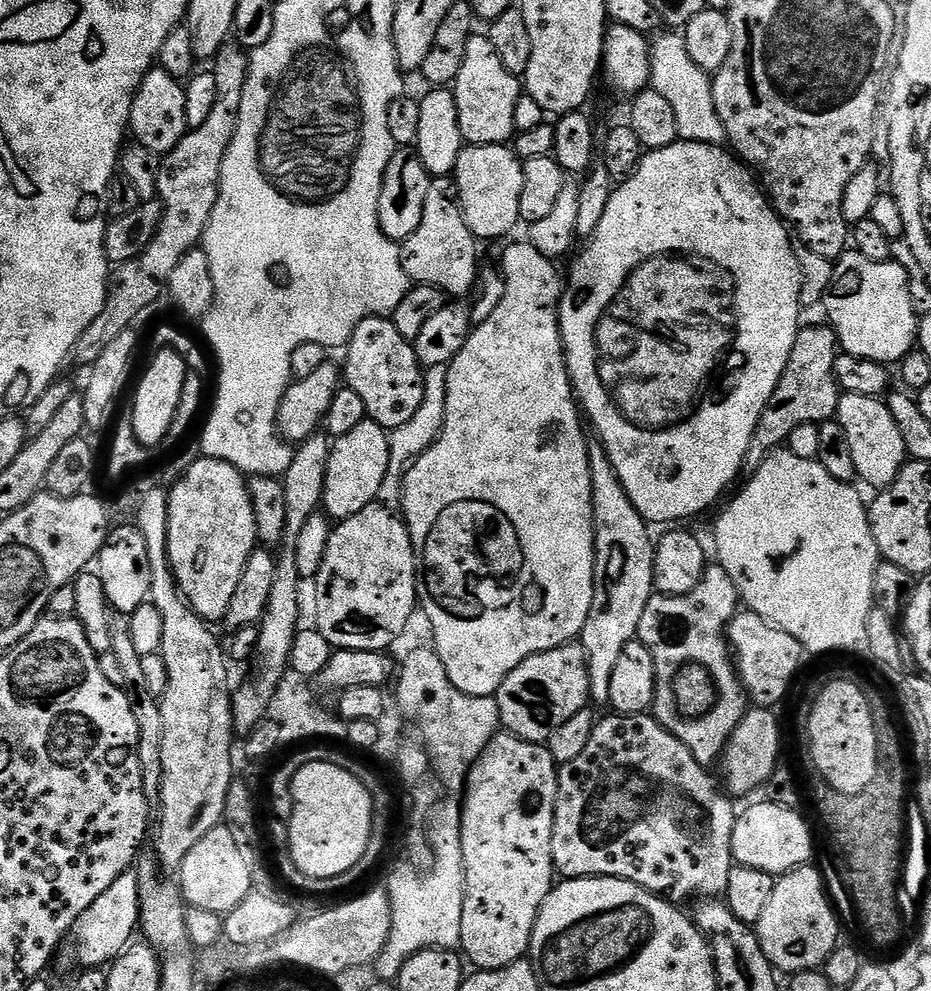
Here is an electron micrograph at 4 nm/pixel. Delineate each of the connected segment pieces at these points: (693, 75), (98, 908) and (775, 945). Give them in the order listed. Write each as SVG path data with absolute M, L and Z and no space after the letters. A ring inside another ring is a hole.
M676 32L659 33L651 41L649 52L651 54L650 86L673 107L680 140L723 145L727 141L727 136L722 120L718 118L717 107L714 106L711 75L704 72L690 58L683 35Z
M135 871L123 872L114 882L110 882L110 890L106 890L78 918L78 922L73 926L71 935L76 936L76 941L72 945L69 943L68 956L79 967L84 970L96 970L101 966L111 965L113 960L120 957L121 952L133 943L137 935L140 922L140 899L138 898L138 882Z
M813 866L793 868L776 880L774 890L770 894L770 902L766 902L766 910L762 910L762 918L754 926L754 931L760 937L760 945L773 969L781 973L795 974L811 972L819 969L828 961L828 955L838 946L836 940L840 936L840 924L836 921L836 912L824 893L824 880L820 872Z

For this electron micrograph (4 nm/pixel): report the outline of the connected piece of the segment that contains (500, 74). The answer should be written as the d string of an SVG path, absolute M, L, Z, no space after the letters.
M474 34L466 42L466 59L454 85L458 106L458 126L465 141L474 144L507 145L517 135L514 126L514 106L522 94L521 81L498 58L498 50L489 42L487 35Z

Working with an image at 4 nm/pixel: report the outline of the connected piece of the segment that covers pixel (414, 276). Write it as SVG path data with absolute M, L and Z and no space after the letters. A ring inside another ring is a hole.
M448 178L433 179L426 190L426 206L422 206L422 222L418 222L418 230L400 244L402 266L409 281L413 285L429 284L448 298L464 298L478 284L476 247L478 241L460 213L455 183Z

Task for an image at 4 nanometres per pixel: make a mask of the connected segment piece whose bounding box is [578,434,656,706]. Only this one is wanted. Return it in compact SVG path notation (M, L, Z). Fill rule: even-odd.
M596 435L588 436L588 445L586 446L586 454L590 462L590 486L592 487L592 525L596 531L596 561L594 562L594 602L590 606L590 614L586 618L586 626L580 631L578 637L579 643L584 645L584 653L588 655L588 694L593 705L608 704L610 698L610 674L614 674L614 665L618 662L618 654L622 654L622 646L626 646L631 640L637 639L640 623L642 622L642 610L646 610L646 606L652 600L654 589L652 587L652 575L654 574L654 536L648 533L650 529L649 521L642 518L642 514L638 514L638 510L634 506L634 502L630 502L630 498L626 494L626 490L620 482L618 476L614 474L614 468L610 466L610 458L606 454L606 450L602 446L602 442Z

